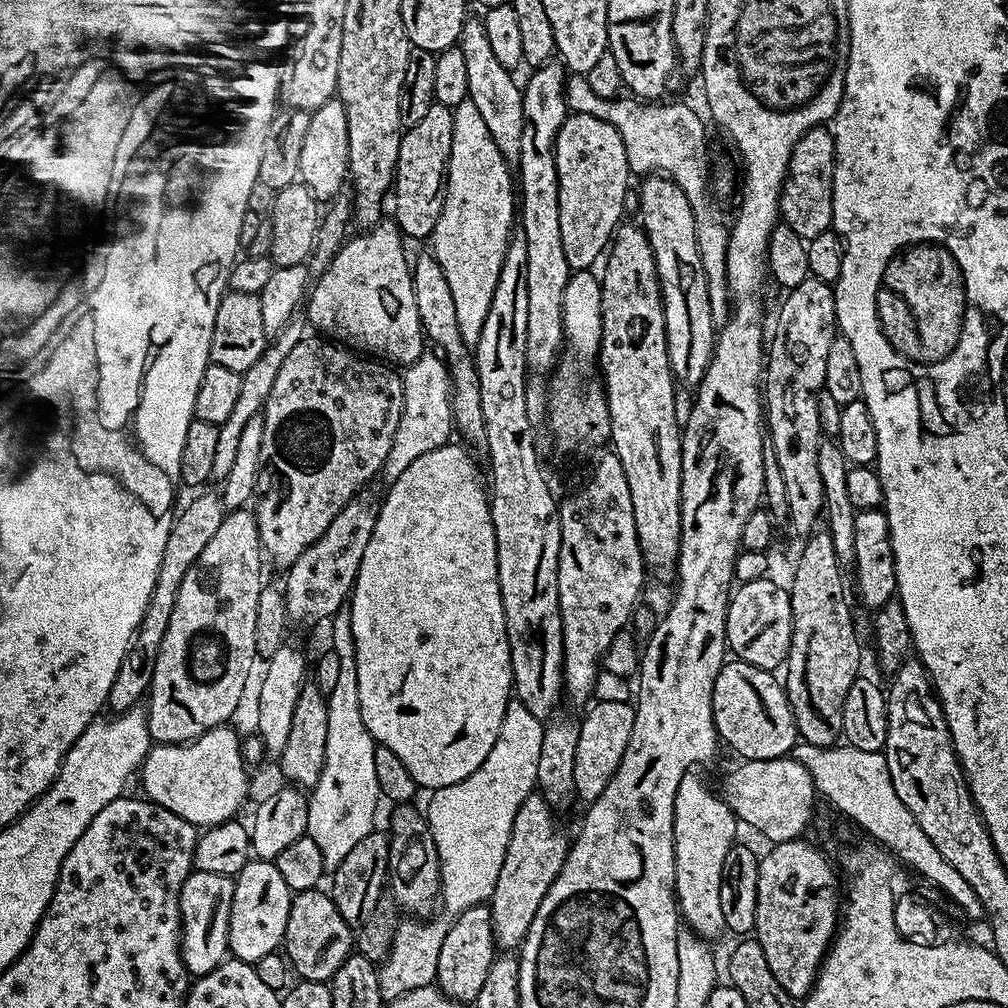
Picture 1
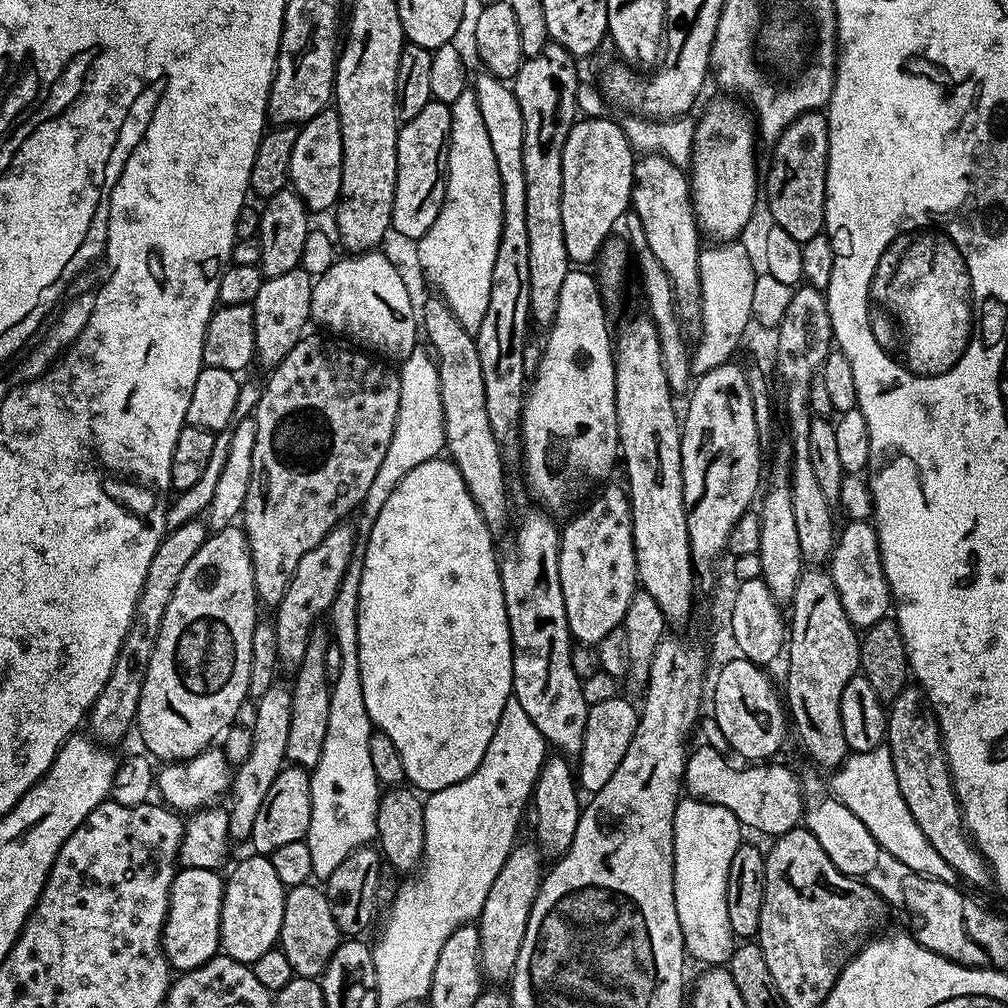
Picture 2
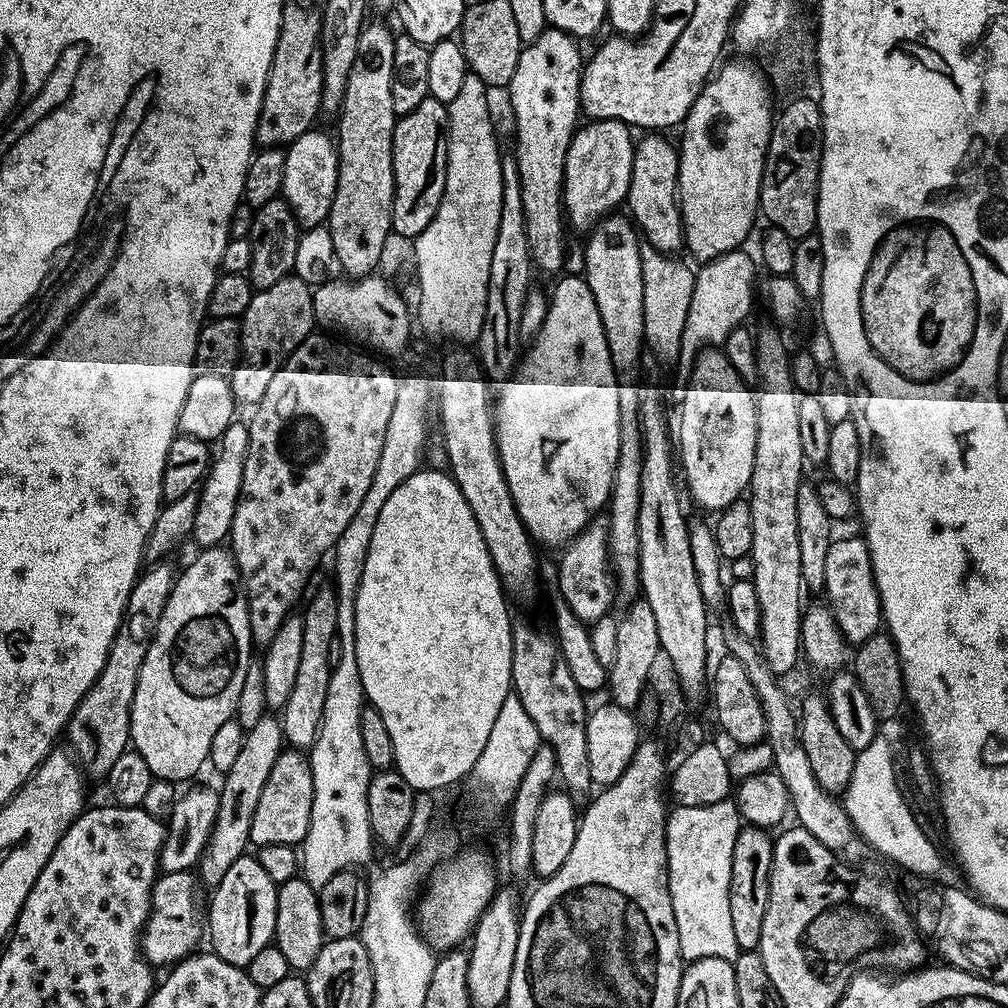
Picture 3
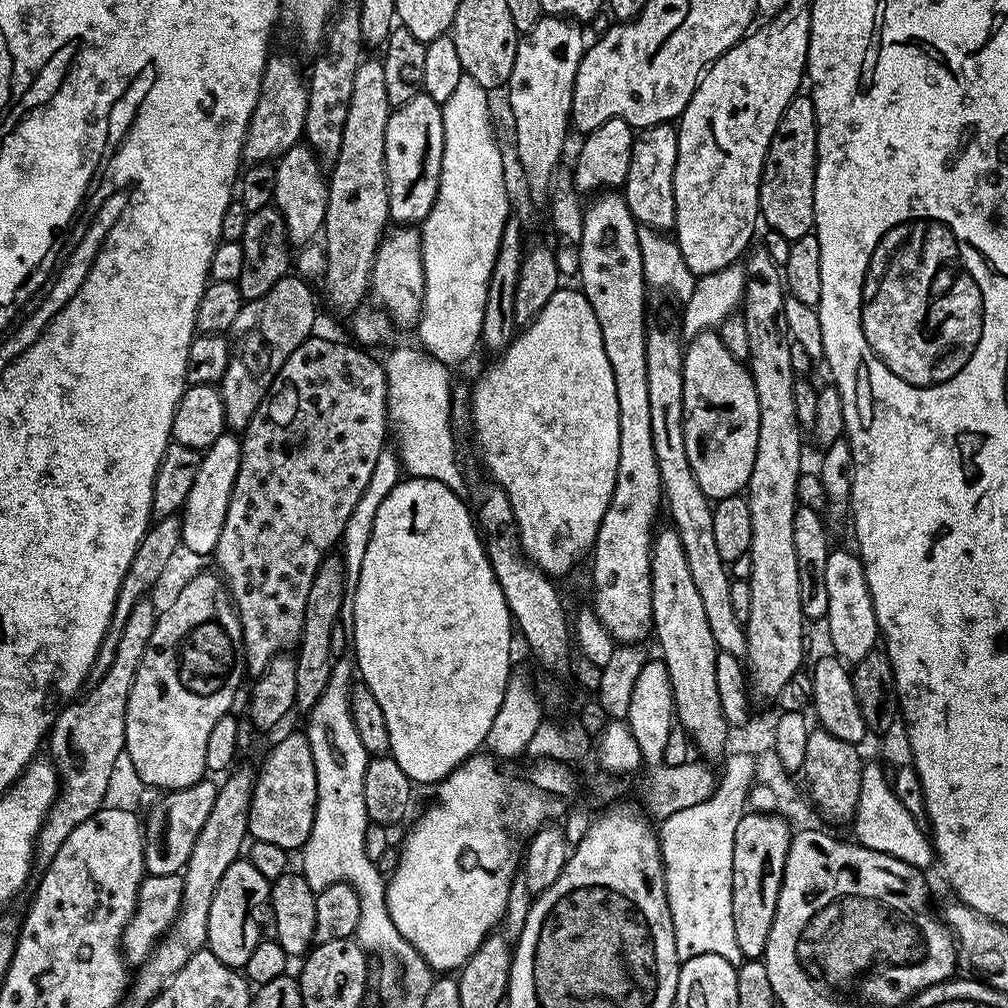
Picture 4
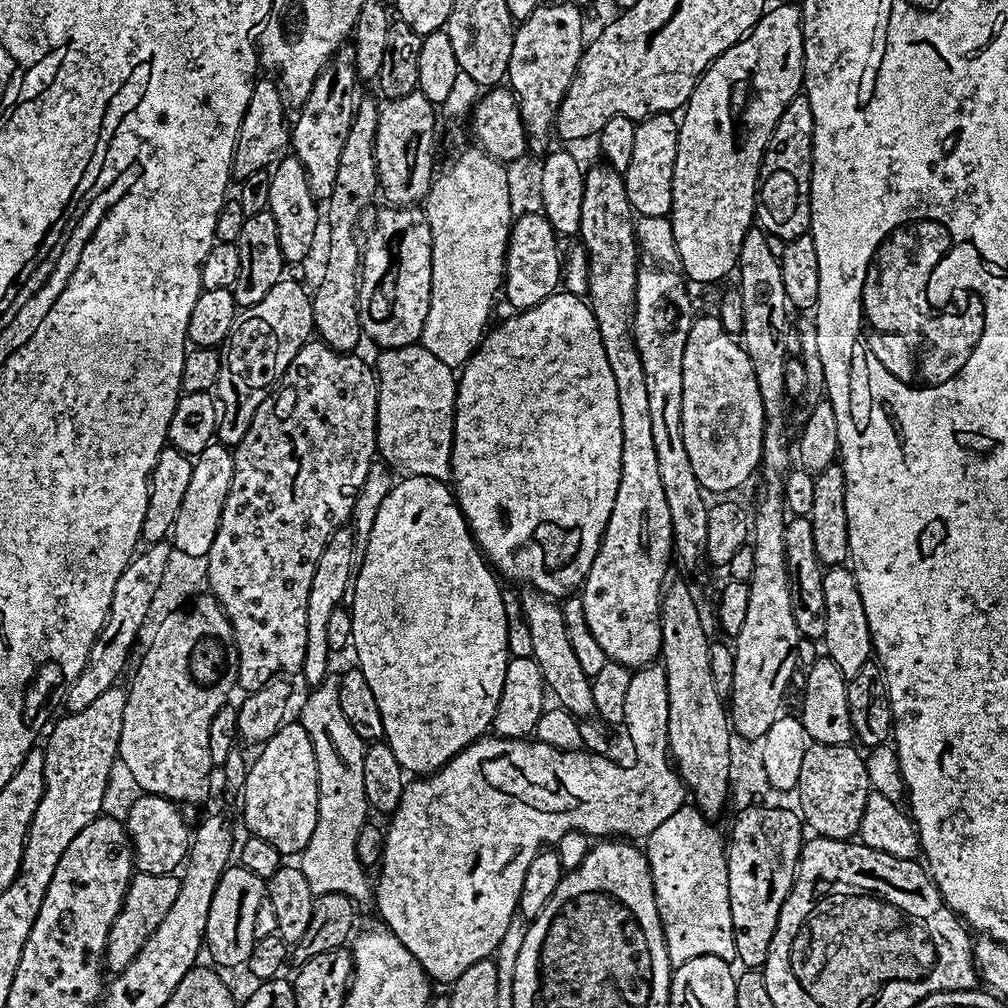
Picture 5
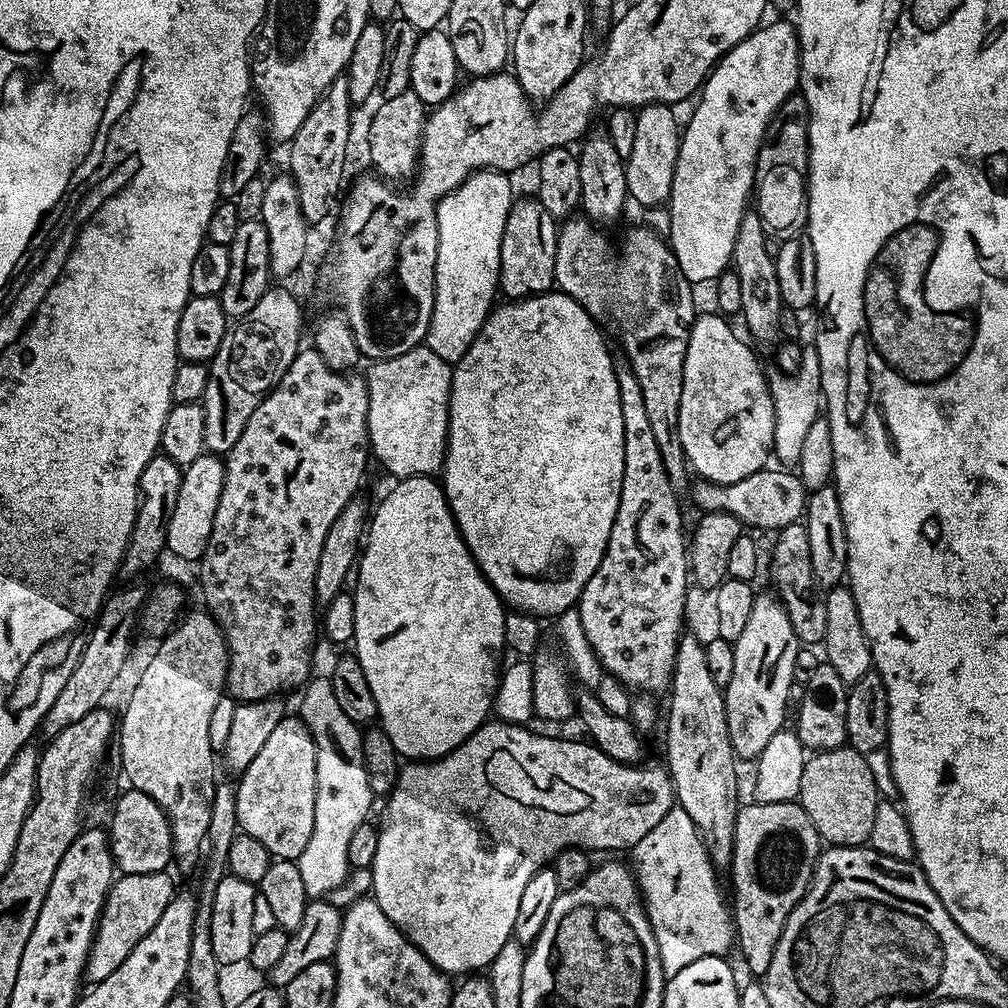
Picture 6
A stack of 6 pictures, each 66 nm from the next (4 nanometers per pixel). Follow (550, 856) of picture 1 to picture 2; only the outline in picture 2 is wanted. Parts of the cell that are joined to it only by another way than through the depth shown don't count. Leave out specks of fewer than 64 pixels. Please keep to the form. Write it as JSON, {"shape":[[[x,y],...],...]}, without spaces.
{"shape":[[[517,843],[506,858],[502,870],[498,870],[498,878],[494,878],[490,894],[486,894],[486,902],[478,921],[480,971],[487,979],[489,976],[492,982],[507,981],[518,962],[518,950],[522,950],[522,938],[526,938],[526,922],[530,922],[530,910],[534,906],[536,895],[540,893],[540,860],[542,861],[542,853],[535,843]]]}

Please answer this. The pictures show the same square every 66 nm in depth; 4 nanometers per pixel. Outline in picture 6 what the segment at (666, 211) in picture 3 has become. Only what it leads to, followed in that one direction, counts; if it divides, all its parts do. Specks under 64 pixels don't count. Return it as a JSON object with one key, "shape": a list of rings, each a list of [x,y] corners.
{"shape":[[[646,104],[636,112],[634,150],[626,157],[626,186],[629,197],[640,206],[660,206],[669,199],[674,182],[675,162],[679,154],[681,125],[674,120],[673,109],[666,104]]]}

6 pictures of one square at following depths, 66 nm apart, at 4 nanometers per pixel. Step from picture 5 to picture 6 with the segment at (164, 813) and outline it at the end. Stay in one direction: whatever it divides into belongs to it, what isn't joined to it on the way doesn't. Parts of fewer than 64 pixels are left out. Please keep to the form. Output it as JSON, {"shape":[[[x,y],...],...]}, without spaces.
{"shape":[[[129,787],[116,800],[112,808],[112,828],[110,827],[110,843],[112,858],[121,873],[154,874],[162,872],[173,863],[171,828],[154,798],[142,794],[134,787]]]}

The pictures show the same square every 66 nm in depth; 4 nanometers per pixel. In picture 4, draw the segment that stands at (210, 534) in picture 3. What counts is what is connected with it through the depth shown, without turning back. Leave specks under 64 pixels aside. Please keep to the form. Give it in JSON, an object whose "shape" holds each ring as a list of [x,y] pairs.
{"shape":[[[222,435],[218,438],[218,442],[210,445],[200,457],[194,486],[190,486],[190,494],[186,494],[186,502],[179,513],[181,545],[185,549],[189,548],[196,556],[211,557],[218,546],[222,525],[226,523],[226,510],[230,510],[234,482],[238,478],[241,443],[239,435]]]}

